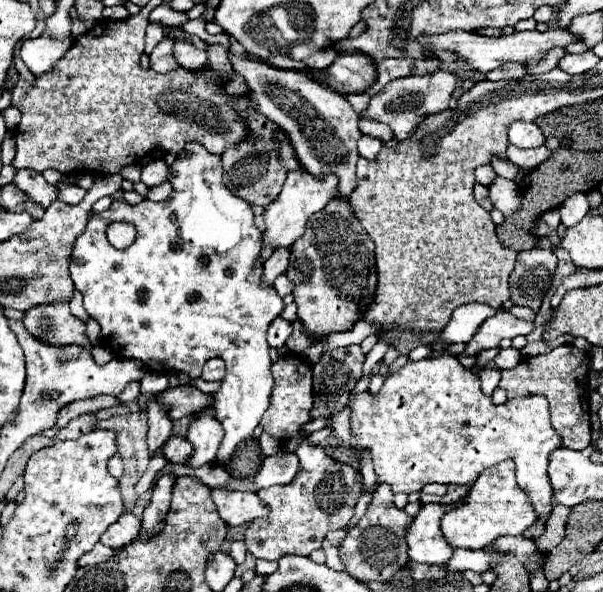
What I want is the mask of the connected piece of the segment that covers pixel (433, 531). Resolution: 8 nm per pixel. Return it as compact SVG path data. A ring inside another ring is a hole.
M462 500L422 506L420 514L414 518L414 524L406 534L408 556L412 562L434 566L434 564L442 564L440 558L452 558L454 546L450 546L448 540L444 540L444 534L440 530L440 520L444 512L450 512L460 504Z

